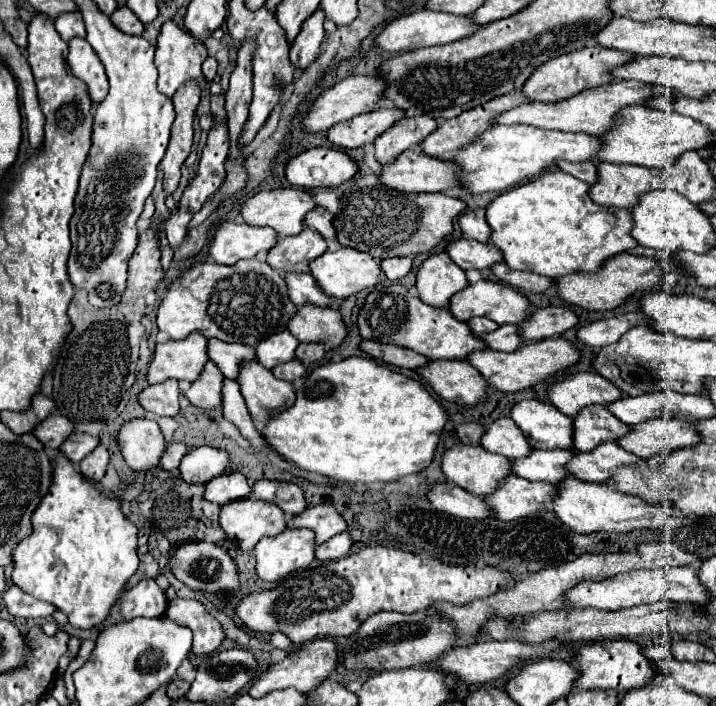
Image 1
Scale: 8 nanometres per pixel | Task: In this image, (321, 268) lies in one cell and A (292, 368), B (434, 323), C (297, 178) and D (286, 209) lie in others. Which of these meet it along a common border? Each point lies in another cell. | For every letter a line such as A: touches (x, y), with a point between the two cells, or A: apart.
A: apart
B: touches (377, 282)
C: apart
D: apart

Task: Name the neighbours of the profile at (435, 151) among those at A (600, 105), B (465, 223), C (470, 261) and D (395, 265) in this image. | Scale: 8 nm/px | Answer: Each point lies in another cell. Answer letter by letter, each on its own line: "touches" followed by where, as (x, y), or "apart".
A: touches (505, 110)
B: apart
C: apart
D: apart

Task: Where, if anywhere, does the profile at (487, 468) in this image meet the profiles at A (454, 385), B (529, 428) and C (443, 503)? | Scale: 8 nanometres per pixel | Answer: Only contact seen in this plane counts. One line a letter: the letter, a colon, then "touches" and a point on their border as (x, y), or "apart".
A: apart
B: apart
C: touches (464, 489)

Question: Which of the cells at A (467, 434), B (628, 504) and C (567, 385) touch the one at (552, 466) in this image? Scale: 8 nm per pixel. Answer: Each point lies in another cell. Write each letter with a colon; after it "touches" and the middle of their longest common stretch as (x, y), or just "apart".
A: apart
B: touches (562, 479)
C: apart

